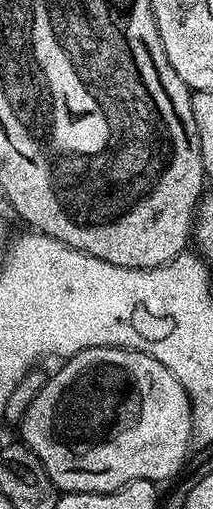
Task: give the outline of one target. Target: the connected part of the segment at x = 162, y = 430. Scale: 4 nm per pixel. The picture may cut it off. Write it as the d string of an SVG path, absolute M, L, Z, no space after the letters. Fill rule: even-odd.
M105 345L104 347L92 347L91 349L85 349L84 351L80 351L79 353L75 353L73 357L69 358L65 362L66 365L62 370L59 371L58 374L51 376L45 383L44 387L40 391L40 395L36 395L36 399L32 399L32 403L28 407L28 411L22 416L22 420L20 422L20 428L22 428L22 437L20 437L21 444L26 445L37 455L40 459L42 465L44 465L44 469L46 473L48 473L48 477L52 479L53 485L56 486L59 492L65 493L113 493L118 490L120 487L124 487L128 483L132 483L133 481L153 481L155 483L163 483L162 481L166 481L169 477L174 477L178 472L182 469L182 464L186 461L186 452L189 449L192 449L192 406L190 403L190 397L186 394L186 390L182 388L181 383L176 380L174 377L174 373L172 371L168 371L164 367L164 363L160 363L151 355L151 353L139 353L136 349L119 349L113 345Z

